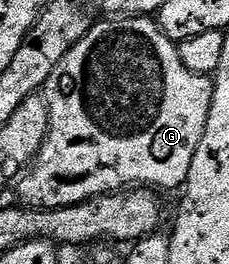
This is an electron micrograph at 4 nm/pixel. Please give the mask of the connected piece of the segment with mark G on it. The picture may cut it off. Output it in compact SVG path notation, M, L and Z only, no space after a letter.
M151 16L104 20L108 21L97 20L89 29L88 34L78 43L74 43L74 47L70 47L70 51L66 51L62 63L58 63L58 67L54 67L54 71L50 75L46 86L48 135L45 137L44 144L41 145L40 151L36 154L30 168L19 178L19 181L21 181L16 193L20 196L19 204L21 206L30 209L62 209L71 205L78 205L83 201L103 197L106 193L104 173L112 181L121 181L124 184L121 186L124 187L155 187L160 191L165 191L164 189L179 190L188 179L190 163L194 159L194 151L198 151L198 143L202 143L202 135L206 131L206 119L210 115L213 78L194 75L194 71L190 71L186 67L186 63L182 63L177 42L171 41Z

